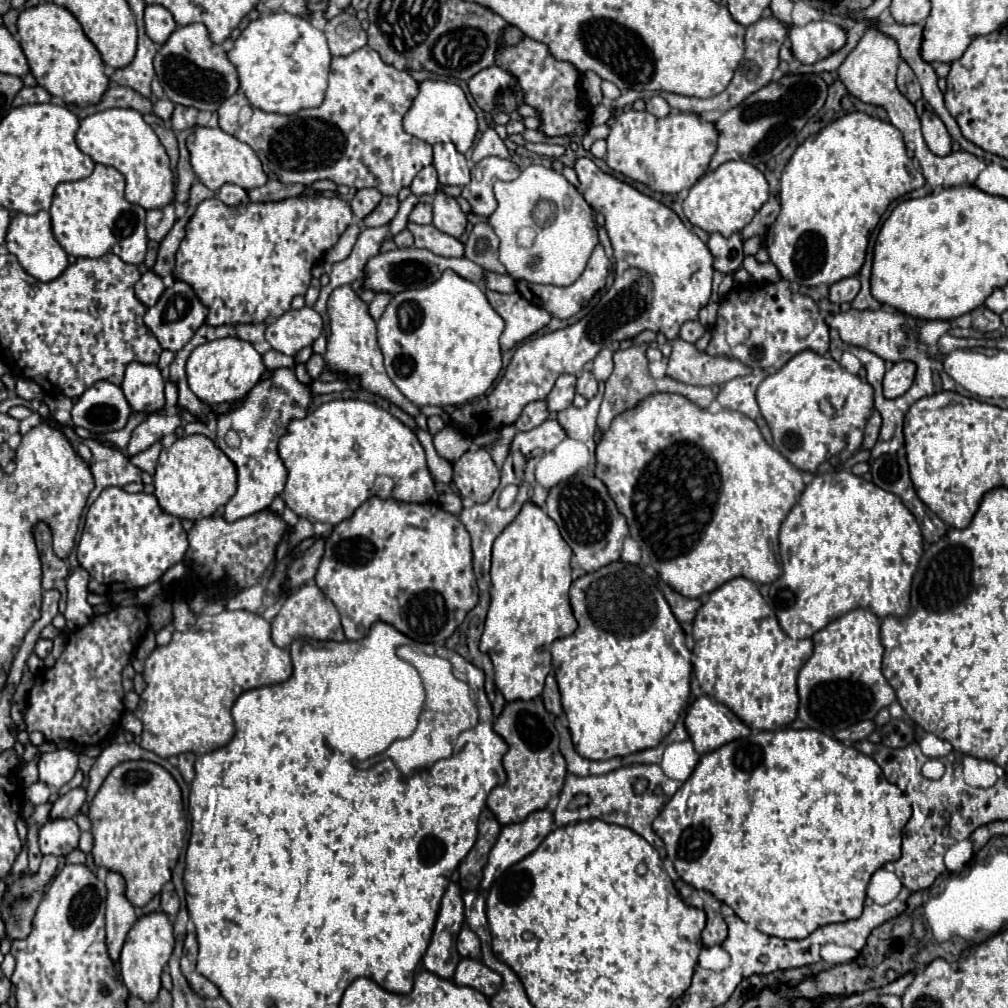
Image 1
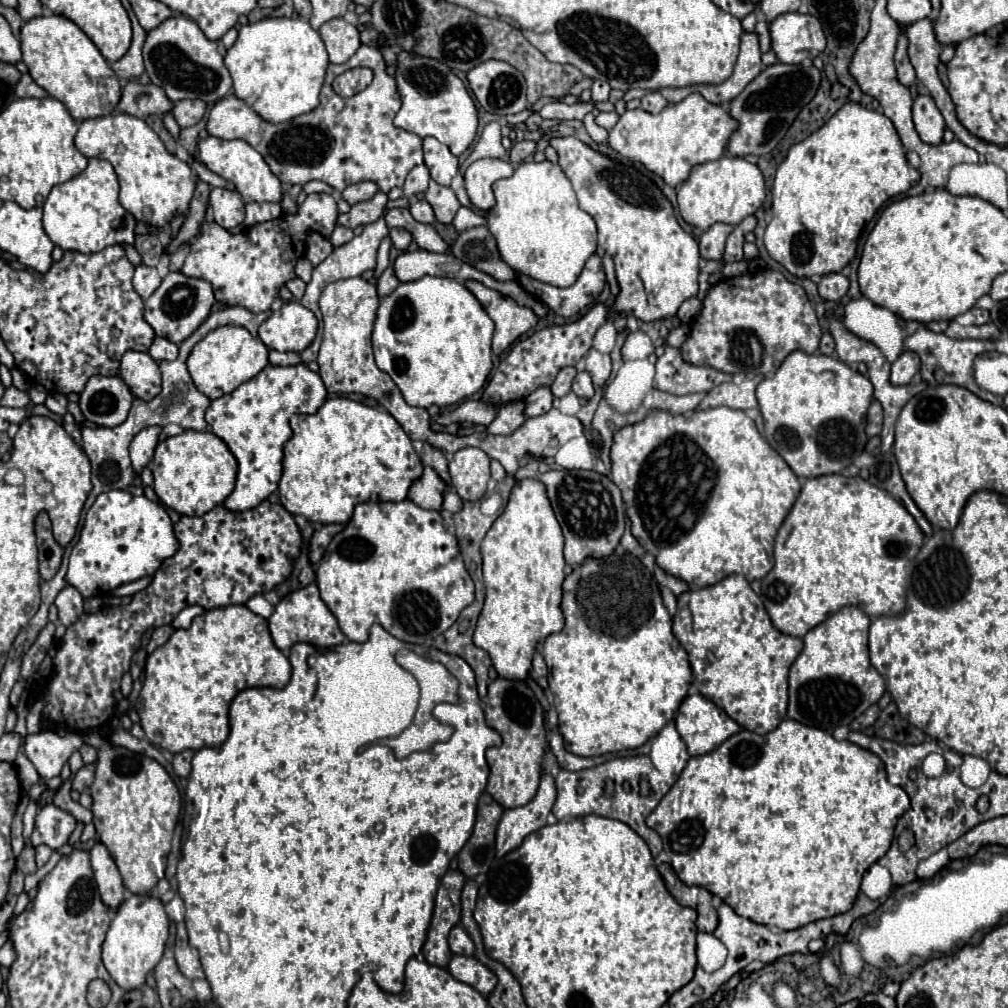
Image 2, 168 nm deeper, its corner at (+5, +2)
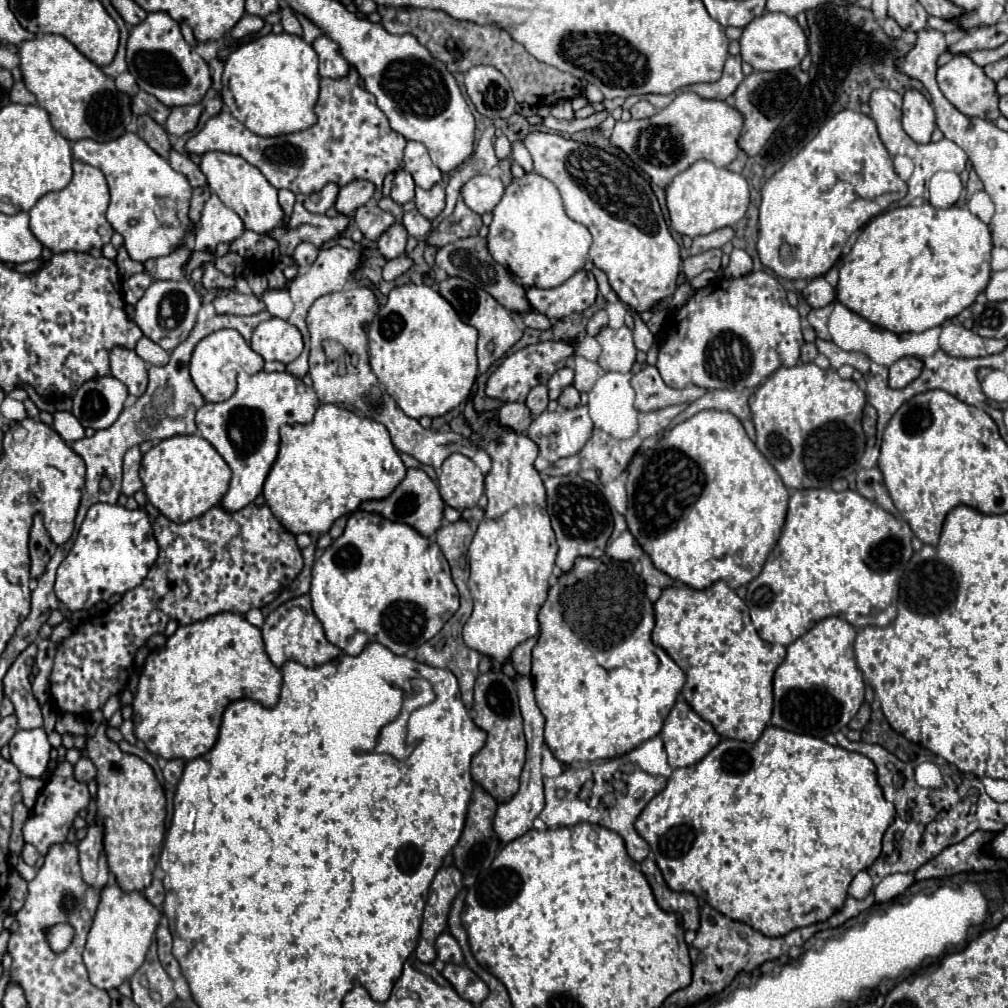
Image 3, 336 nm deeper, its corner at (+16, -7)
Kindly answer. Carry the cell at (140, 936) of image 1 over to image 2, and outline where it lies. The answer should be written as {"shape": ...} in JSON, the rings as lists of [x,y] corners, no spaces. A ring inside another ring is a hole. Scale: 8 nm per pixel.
{"shape":[[[137,894],[129,896],[113,914],[107,938],[103,942],[103,964],[111,974],[111,978],[127,992],[141,988],[145,984],[147,974],[159,964],[167,936],[169,936],[169,918],[165,914],[161,900]]]}

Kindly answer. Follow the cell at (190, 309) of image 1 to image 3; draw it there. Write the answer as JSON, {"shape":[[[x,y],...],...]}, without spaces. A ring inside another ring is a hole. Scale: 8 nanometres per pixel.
{"shape":[[[154,281],[146,289],[144,297],[136,303],[134,321],[142,329],[144,337],[152,339],[164,351],[172,351],[190,335],[196,323],[198,309],[200,309],[200,295],[194,289],[194,285],[186,281]]]}

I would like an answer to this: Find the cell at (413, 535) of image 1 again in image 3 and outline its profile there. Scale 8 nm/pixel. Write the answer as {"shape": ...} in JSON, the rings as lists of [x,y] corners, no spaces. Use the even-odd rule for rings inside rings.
{"shape":[[[356,511],[356,513],[352,513],[350,519],[348,519],[348,523],[346,523],[346,529],[344,529],[342,537],[338,537],[330,547],[326,547],[326,549],[320,553],[320,557],[316,559],[316,563],[314,563],[314,567],[312,567],[310,599],[312,599],[314,615],[316,615],[316,617],[320,619],[320,623],[324,625],[324,633],[326,633],[326,637],[328,637],[328,641],[330,641],[332,645],[340,647],[340,649],[342,649],[344,653],[348,653],[348,655],[360,655],[362,649],[364,649],[368,643],[372,643],[372,641],[376,641],[376,643],[388,647],[388,649],[390,649],[392,653],[396,653],[396,655],[406,655],[408,651],[418,649],[422,643],[426,643],[428,639],[432,639],[432,637],[444,627],[444,623],[456,613],[456,609],[458,609],[458,605],[460,605],[460,603],[458,603],[458,589],[456,589],[456,585],[454,585],[454,581],[452,581],[452,575],[450,575],[450,565],[448,565],[446,557],[442,555],[440,547],[436,545],[436,541],[422,537],[416,529],[412,529],[412,527],[406,525],[406,523],[392,523],[392,521],[388,521],[388,519],[384,519],[384,517],[376,515],[376,513],[366,513],[366,511]]]}

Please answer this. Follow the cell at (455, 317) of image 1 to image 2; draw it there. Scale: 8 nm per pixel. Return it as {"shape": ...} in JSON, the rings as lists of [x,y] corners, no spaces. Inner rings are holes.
{"shape":[[[423,276],[415,282],[399,284],[391,294],[387,294],[377,308],[377,318],[373,326],[373,352],[377,366],[387,372],[403,398],[411,406],[429,408],[431,404],[449,406],[457,404],[473,394],[477,394],[493,368],[491,362],[491,336],[493,320],[487,316],[479,300],[467,290],[465,284],[443,278],[443,276]]]}

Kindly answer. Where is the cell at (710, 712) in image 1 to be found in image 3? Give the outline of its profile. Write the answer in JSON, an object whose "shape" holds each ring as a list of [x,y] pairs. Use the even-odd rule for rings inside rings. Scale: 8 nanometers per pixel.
{"shape":[[[682,699],[668,713],[660,737],[668,753],[668,765],[674,769],[698,763],[720,741],[714,727]]]}

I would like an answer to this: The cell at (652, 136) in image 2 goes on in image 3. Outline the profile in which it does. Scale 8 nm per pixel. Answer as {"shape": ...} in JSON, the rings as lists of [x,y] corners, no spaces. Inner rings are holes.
{"shape":[[[684,91],[652,117],[640,121],[618,121],[610,141],[624,149],[628,157],[652,177],[652,183],[666,187],[678,173],[686,171],[700,159],[708,159],[716,167],[728,167],[742,153],[738,147],[742,125],[742,113],[726,101],[708,101],[698,93]]]}

